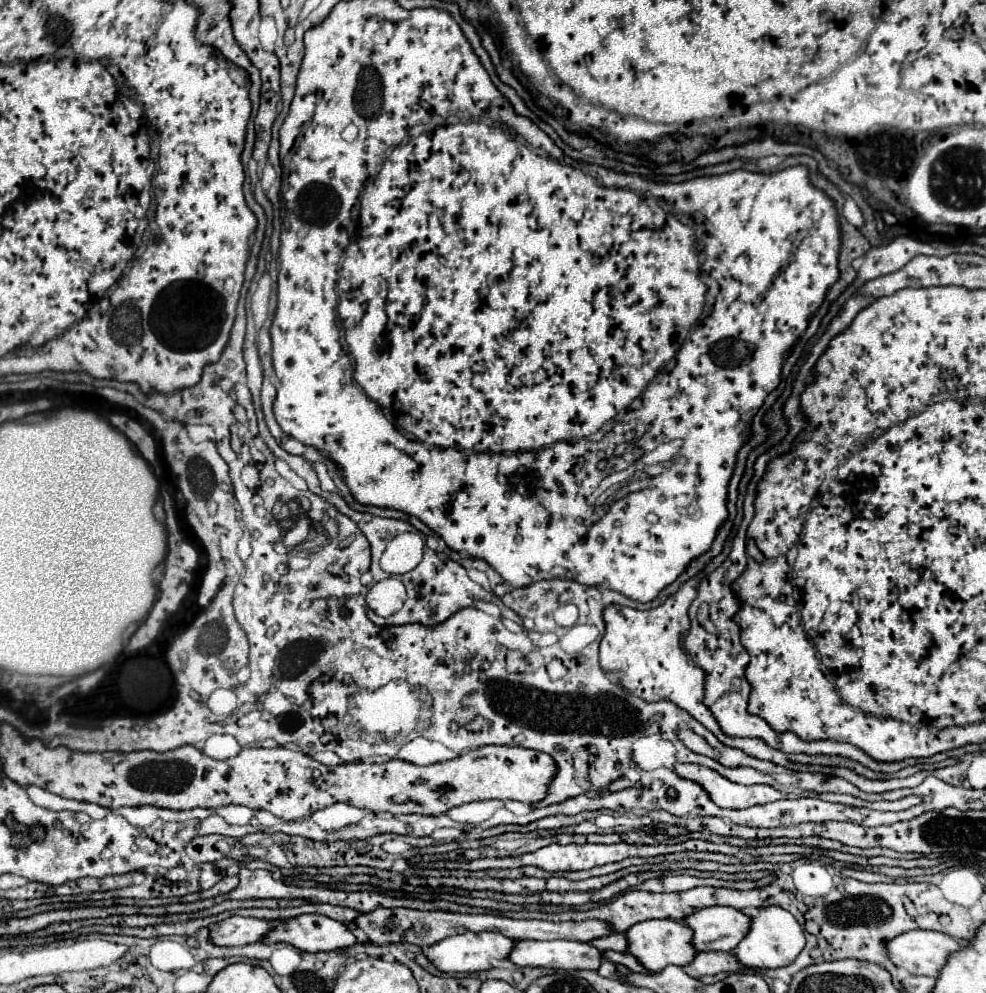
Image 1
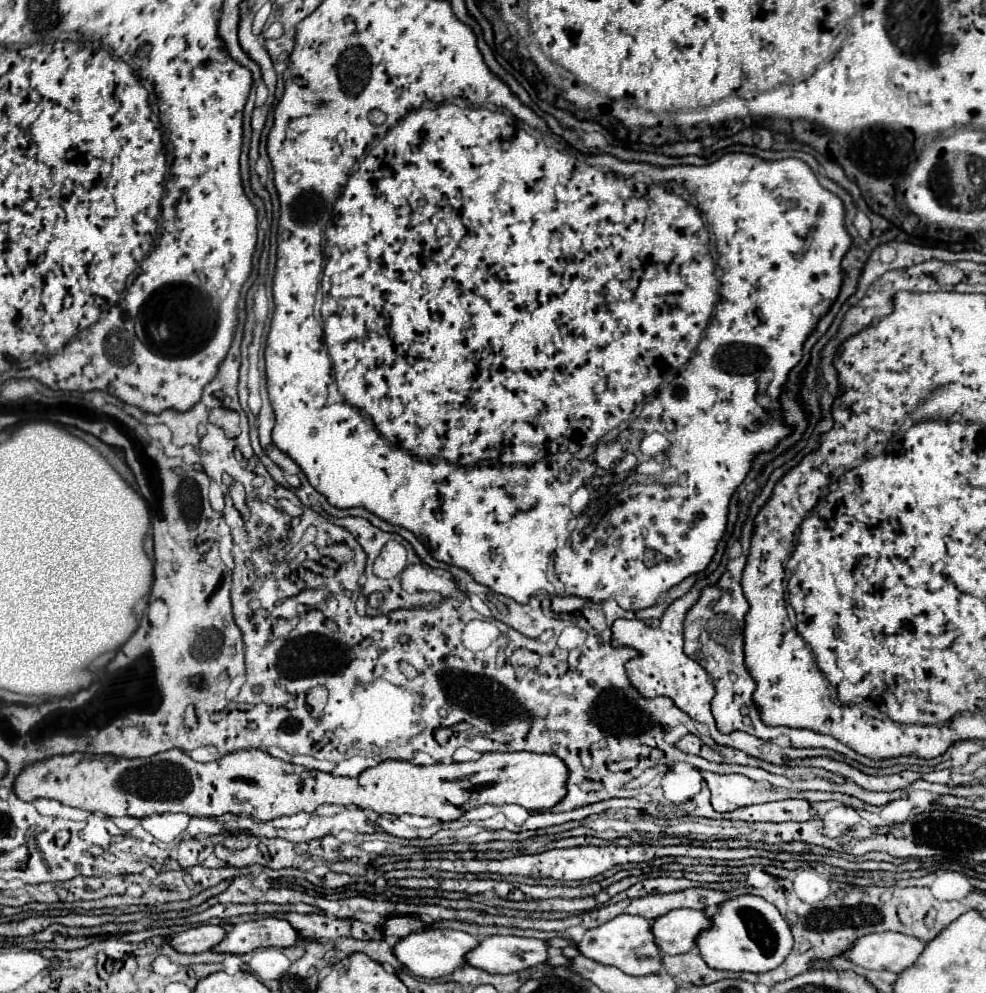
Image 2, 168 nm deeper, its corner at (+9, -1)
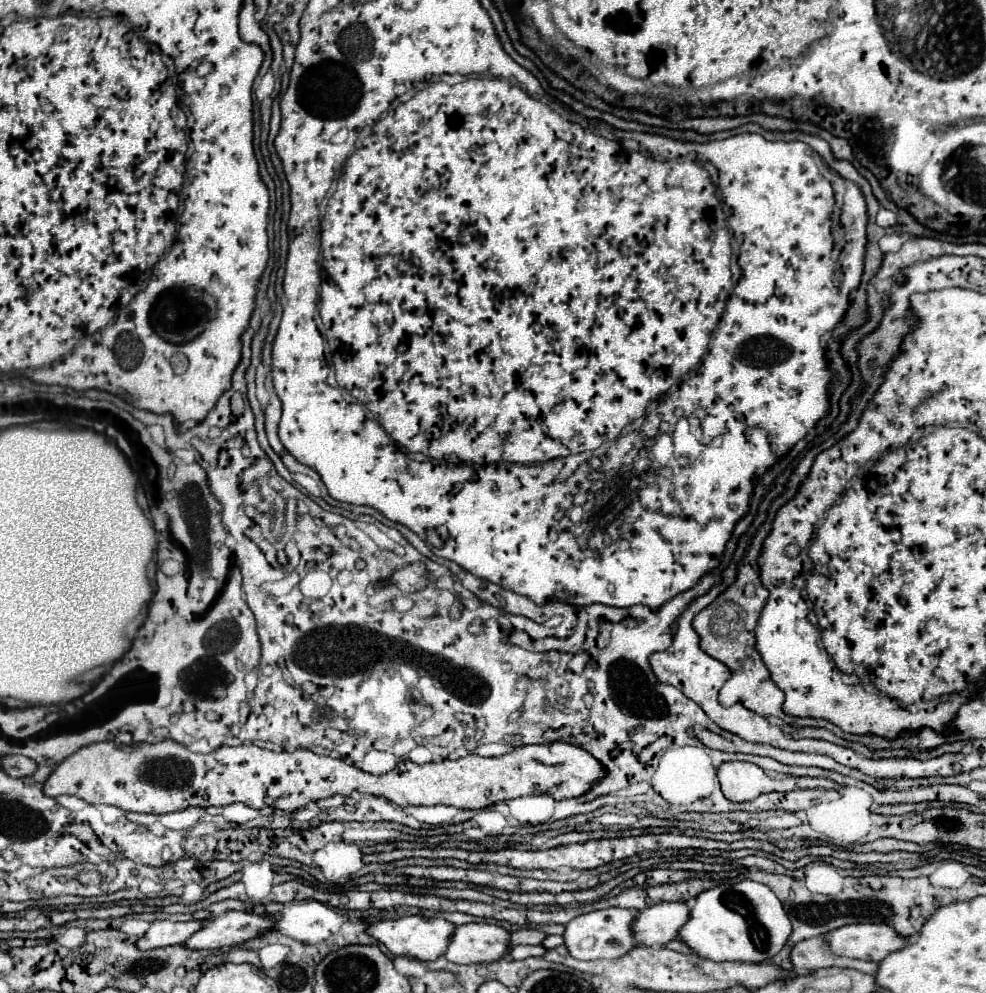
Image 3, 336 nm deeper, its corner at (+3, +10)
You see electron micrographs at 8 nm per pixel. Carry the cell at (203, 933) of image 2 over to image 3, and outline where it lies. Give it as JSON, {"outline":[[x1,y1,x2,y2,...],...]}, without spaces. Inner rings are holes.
{"outline":[[154,921,150,923,150,929,136,941,136,947,156,949,166,945,182,945,192,933,196,933,202,927,200,921,188,921,188,923,172,923,172,921]]}

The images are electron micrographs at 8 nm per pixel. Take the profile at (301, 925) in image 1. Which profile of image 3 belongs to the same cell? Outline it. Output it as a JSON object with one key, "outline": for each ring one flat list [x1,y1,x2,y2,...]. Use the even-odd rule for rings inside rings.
{"outline":[[228,911,220,917,206,921,196,935,188,937,182,945,188,949,220,949,254,939,260,931,270,929,270,919,242,911]]}

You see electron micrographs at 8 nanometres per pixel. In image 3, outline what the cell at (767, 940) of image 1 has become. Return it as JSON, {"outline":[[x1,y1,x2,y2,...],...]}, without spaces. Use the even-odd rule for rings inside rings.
{"outline":[[742,881,736,885,718,885,702,891,690,907,690,917,678,931,696,955,710,961,744,961,760,963,772,959,792,933,788,915,770,887,756,881]]}

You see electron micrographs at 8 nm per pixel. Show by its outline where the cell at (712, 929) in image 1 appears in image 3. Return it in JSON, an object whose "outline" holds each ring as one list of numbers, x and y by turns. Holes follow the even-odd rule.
{"outline":[[656,903,642,909,632,921,635,943,645,946,665,946,678,935,678,929,688,921,690,909,684,903]]}

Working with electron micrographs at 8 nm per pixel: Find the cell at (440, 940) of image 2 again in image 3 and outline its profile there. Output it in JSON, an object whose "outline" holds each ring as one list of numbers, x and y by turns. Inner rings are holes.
{"outline":[[408,915,408,917,400,917,394,921,378,921,378,923,370,923,366,927,366,933,374,939,378,939,382,945,386,945,386,949,392,955,406,955,412,959,420,959,420,961,434,961,440,955,444,955,450,935,454,931,454,925,444,921,444,919,436,919,436,917,422,917,422,915]]}

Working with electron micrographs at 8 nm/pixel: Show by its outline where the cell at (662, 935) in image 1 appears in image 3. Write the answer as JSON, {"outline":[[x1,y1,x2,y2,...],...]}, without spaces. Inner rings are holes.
{"outline":[[622,907,584,913,566,925,562,935,564,945,574,959,602,959,602,957,616,959,634,947,634,937,630,927,630,923,634,921,634,915,636,913,632,909,622,909]]}

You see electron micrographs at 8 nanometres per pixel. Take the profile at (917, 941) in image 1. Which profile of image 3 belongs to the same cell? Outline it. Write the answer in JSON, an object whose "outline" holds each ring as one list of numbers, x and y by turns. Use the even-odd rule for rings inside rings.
{"outline":[[856,923,822,935,828,943,828,953,844,955,852,959,880,961,888,953,904,947,906,939,884,923]]}

